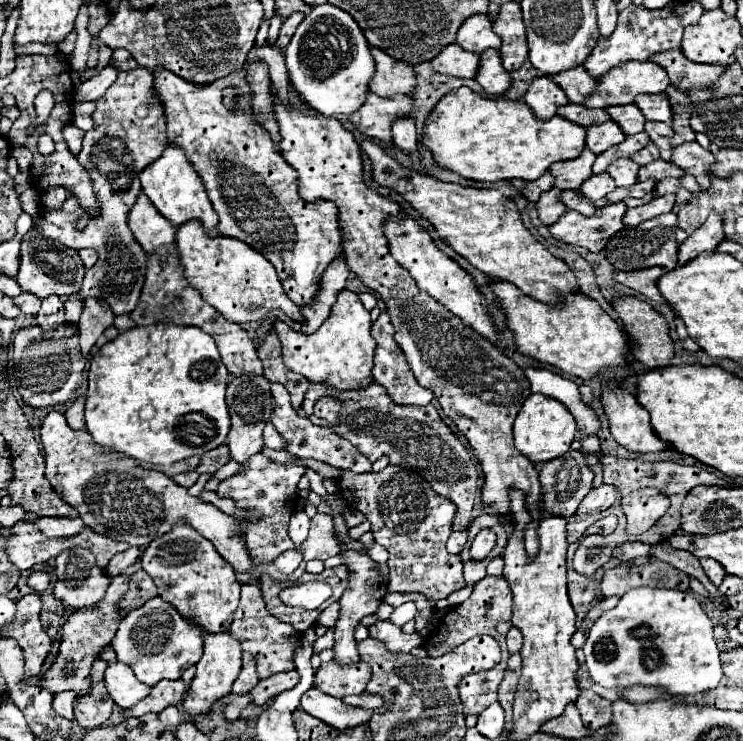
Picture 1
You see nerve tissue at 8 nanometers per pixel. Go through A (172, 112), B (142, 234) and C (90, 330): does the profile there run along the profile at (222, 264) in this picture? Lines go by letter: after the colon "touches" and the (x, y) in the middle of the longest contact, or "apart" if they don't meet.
A: touches (269, 262)
B: touches (175, 235)
C: apart

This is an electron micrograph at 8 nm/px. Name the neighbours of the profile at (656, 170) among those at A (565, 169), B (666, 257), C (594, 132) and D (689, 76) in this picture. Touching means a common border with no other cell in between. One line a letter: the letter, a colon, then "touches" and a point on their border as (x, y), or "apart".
A: apart
B: apart
C: apart
D: apart

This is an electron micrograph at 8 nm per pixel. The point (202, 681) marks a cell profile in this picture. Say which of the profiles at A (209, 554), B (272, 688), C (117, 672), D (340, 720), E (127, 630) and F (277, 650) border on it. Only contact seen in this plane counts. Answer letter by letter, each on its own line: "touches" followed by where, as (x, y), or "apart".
A: touches (215, 632)
B: apart
C: apart
D: apart
E: touches (202, 648)
F: touches (237, 638)

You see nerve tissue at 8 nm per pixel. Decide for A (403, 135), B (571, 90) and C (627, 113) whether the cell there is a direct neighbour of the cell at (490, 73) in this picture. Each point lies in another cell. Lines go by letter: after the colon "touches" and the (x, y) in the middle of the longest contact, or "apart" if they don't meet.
A: apart
B: apart
C: apart

